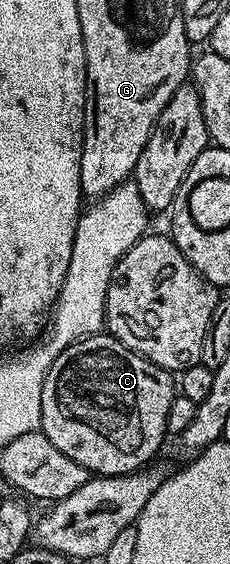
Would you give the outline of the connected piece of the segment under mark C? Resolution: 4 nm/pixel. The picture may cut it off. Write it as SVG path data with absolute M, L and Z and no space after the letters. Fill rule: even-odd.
M107 332L91 334L89 338L83 338L66 347L66 349L57 356L54 360L54 364L48 370L46 380L42 384L40 430L48 437L50 444L54 444L54 448L58 448L58 452L66 452L66 456L70 456L70 460L74 460L82 468L86 468L89 475L113 478L119 474L132 474L135 470L147 467L149 463L155 459L152 457L159 452L160 445L163 444L164 438L166 439L166 435L168 434L166 416L170 416L170 404L174 404L174 400L177 396L178 382L174 377L173 371L162 368L150 360L146 360L138 352L126 348L126 344L122 344L117 338L112 337L112 335Z

